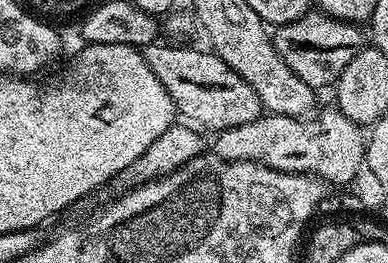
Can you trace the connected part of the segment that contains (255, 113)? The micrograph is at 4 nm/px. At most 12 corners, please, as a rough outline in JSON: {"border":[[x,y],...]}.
{"border":[[155,41],[143,57],[187,122],[217,133],[262,115],[216,53]]}

